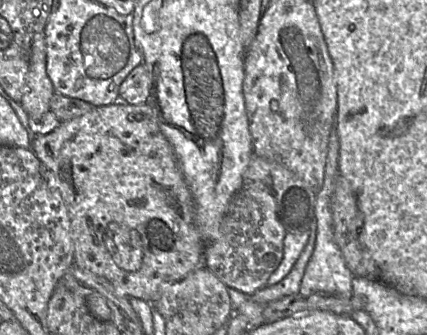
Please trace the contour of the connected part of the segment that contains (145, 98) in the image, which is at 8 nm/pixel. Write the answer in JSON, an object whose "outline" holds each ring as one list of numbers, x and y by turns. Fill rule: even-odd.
{"outline":[[142,62,124,79,119,88,119,100,131,105,150,101,153,90,152,74]]}

